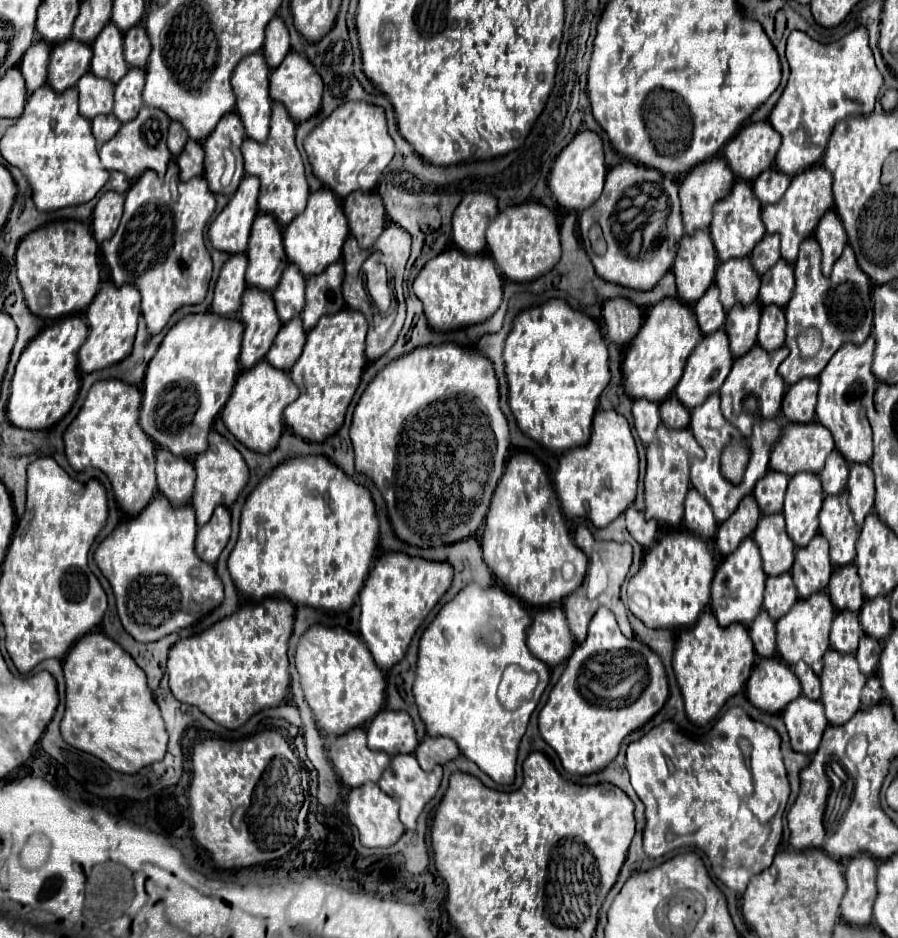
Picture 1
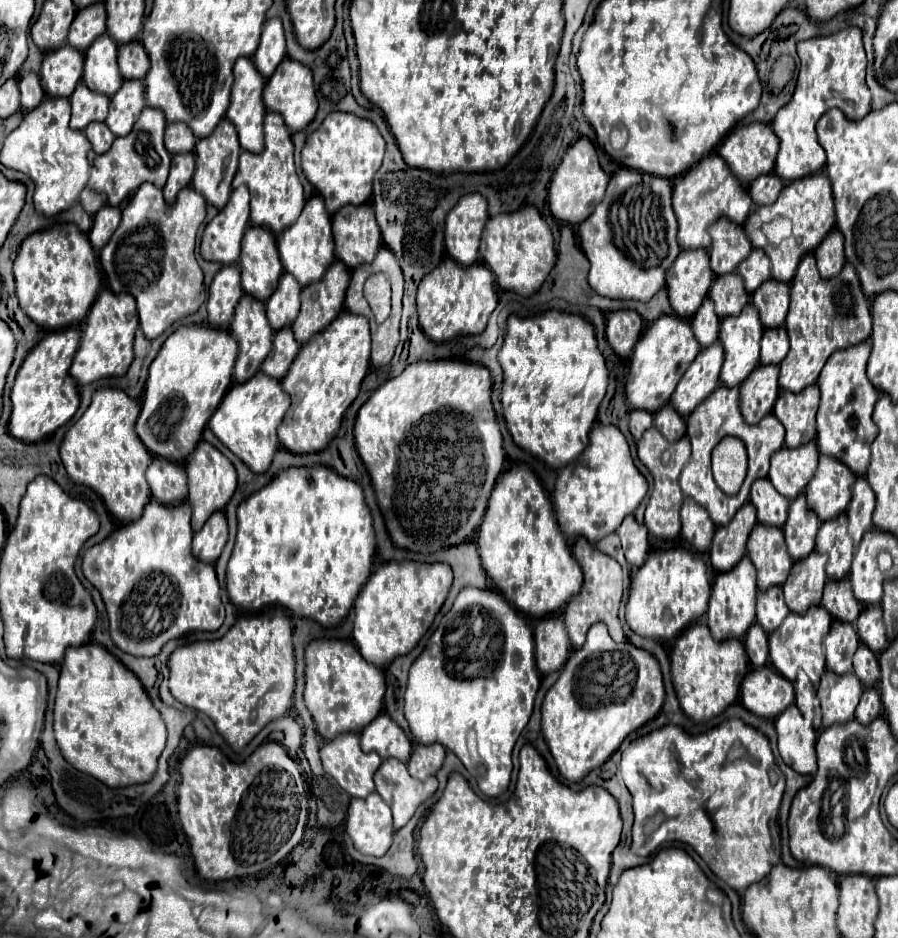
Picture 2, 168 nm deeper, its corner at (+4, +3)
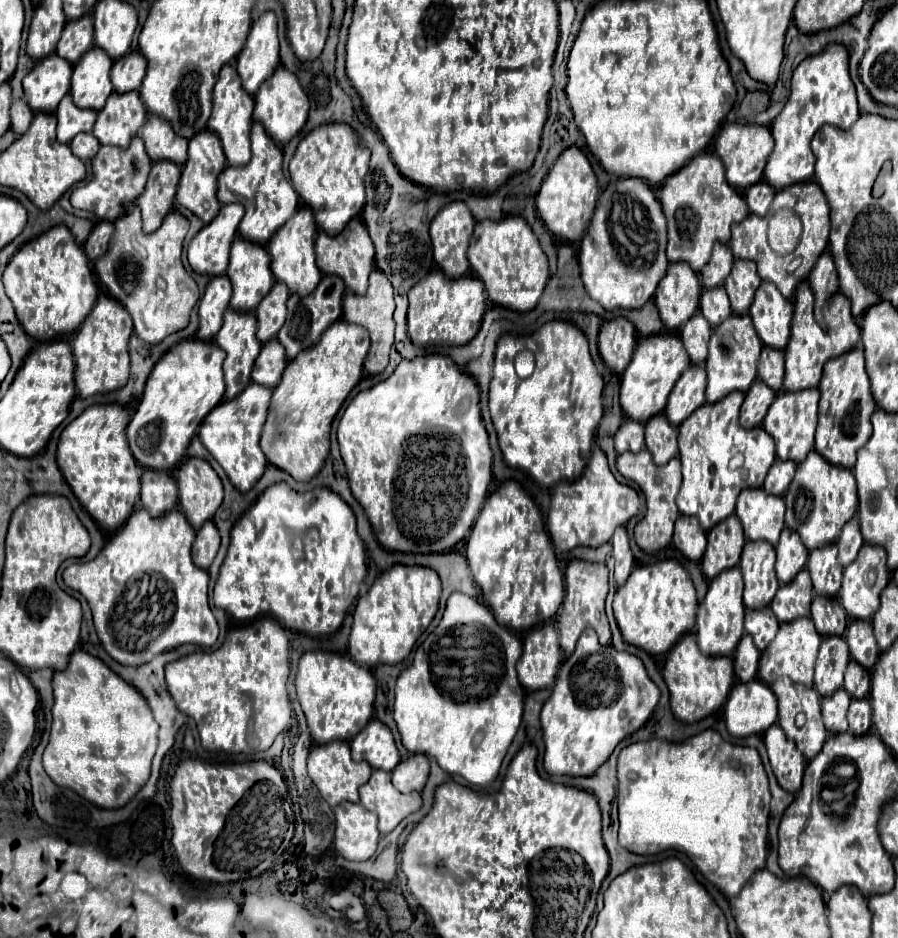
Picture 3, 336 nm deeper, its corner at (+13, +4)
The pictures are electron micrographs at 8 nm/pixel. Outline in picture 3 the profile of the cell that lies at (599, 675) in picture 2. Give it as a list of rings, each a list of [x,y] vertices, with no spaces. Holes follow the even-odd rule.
[[[586,630],[576,650],[560,664],[550,698],[540,712],[544,732],[544,768],[554,776],[588,776],[608,760],[616,744],[646,724],[660,700],[660,690],[634,654],[602,646],[594,630]]]

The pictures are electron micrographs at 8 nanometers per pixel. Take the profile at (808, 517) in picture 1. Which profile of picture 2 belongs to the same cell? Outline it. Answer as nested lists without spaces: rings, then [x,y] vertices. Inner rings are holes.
[[[799,495],[791,501],[789,507],[789,519],[783,527],[785,543],[789,549],[791,559],[803,559],[803,555],[809,555],[815,549],[815,535],[819,529],[819,519],[811,515],[807,509],[805,495]]]

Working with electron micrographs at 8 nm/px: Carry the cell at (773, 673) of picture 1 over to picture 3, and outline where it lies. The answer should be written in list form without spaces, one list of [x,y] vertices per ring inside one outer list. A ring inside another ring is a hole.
[[[760,680],[738,682],[724,706],[724,718],[734,736],[764,734],[778,718],[778,698],[774,690]]]

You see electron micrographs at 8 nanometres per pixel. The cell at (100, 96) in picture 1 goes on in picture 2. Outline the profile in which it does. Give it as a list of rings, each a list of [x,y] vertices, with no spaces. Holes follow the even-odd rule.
[[[79,83],[75,93],[69,97],[71,101],[71,129],[83,131],[93,121],[105,121],[109,109],[109,97],[99,95],[87,89],[85,83]]]

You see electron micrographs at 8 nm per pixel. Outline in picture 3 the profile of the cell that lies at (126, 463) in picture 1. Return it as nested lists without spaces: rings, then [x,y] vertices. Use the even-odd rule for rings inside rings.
[[[92,404],[74,418],[60,434],[56,462],[76,498],[84,504],[90,516],[104,530],[118,530],[132,514],[138,502],[142,466],[134,460],[128,442],[126,426],[130,414],[118,404]]]

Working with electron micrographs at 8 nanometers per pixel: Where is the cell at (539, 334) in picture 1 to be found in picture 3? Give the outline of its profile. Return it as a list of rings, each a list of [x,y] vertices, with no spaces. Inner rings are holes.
[[[546,322],[540,330],[524,338],[512,334],[500,336],[490,382],[490,416],[498,432],[498,442],[506,464],[526,470],[538,484],[546,488],[560,480],[578,478],[586,466],[586,458],[590,458],[596,426],[602,418],[602,386],[604,382],[590,358],[586,336],[568,322]],[[520,350],[530,350],[536,358],[536,370],[528,378],[520,378],[514,370],[514,356]]]

